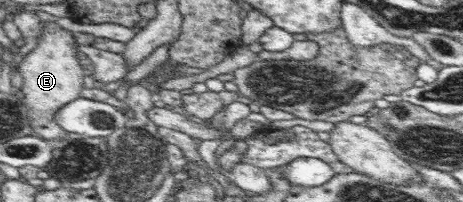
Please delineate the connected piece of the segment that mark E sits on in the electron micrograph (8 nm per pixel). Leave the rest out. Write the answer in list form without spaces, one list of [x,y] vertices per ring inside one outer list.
[[[45,21],[43,32],[38,38],[38,47],[29,51],[20,62],[18,71],[23,77],[20,95],[23,96],[27,109],[29,125],[35,134],[52,143],[67,138],[67,133],[55,121],[58,110],[81,96],[83,87],[83,66],[77,57],[77,40],[71,31],[60,27],[55,22]]]

